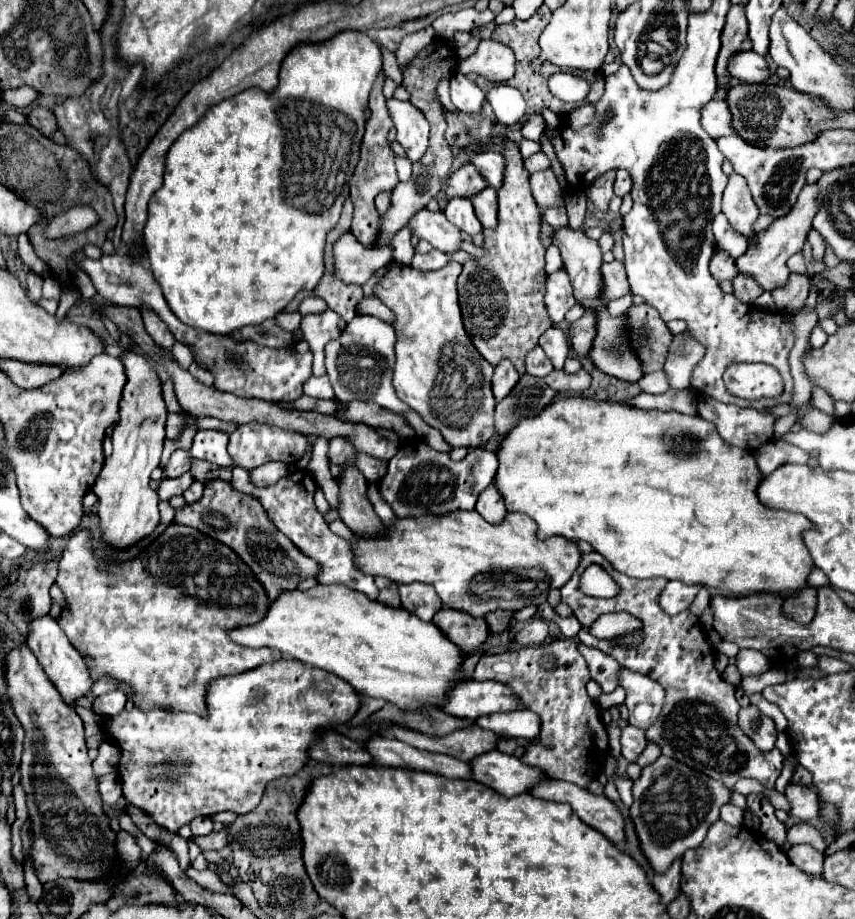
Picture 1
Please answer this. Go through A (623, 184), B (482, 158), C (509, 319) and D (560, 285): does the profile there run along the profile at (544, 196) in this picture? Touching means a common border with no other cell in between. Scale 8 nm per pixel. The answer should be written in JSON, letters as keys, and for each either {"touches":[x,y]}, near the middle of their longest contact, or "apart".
{"A":"apart","B":"apart","C":{"touches":[533,196]},"D":"apart"}

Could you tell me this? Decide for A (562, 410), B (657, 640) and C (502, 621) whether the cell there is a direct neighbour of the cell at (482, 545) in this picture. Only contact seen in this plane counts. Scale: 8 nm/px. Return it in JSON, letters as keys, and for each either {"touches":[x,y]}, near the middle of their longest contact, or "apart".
{"A":{"touches":[536,527]},"B":{"touches":[572,573]},"C":{"touches":[497,610]}}

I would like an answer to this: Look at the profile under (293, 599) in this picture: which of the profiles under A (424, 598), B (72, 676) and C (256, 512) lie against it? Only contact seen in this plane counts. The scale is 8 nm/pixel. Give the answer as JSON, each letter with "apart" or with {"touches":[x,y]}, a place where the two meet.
{"A":{"touches":[415,615]},"B":"apart","C":{"touches":[284,589]}}

